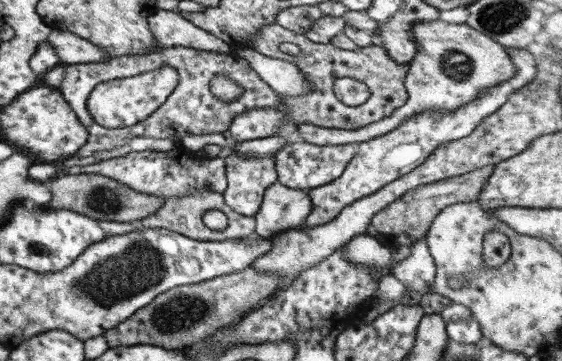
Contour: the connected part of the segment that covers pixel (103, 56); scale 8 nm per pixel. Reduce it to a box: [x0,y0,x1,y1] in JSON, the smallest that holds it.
[47,31,107,64]

